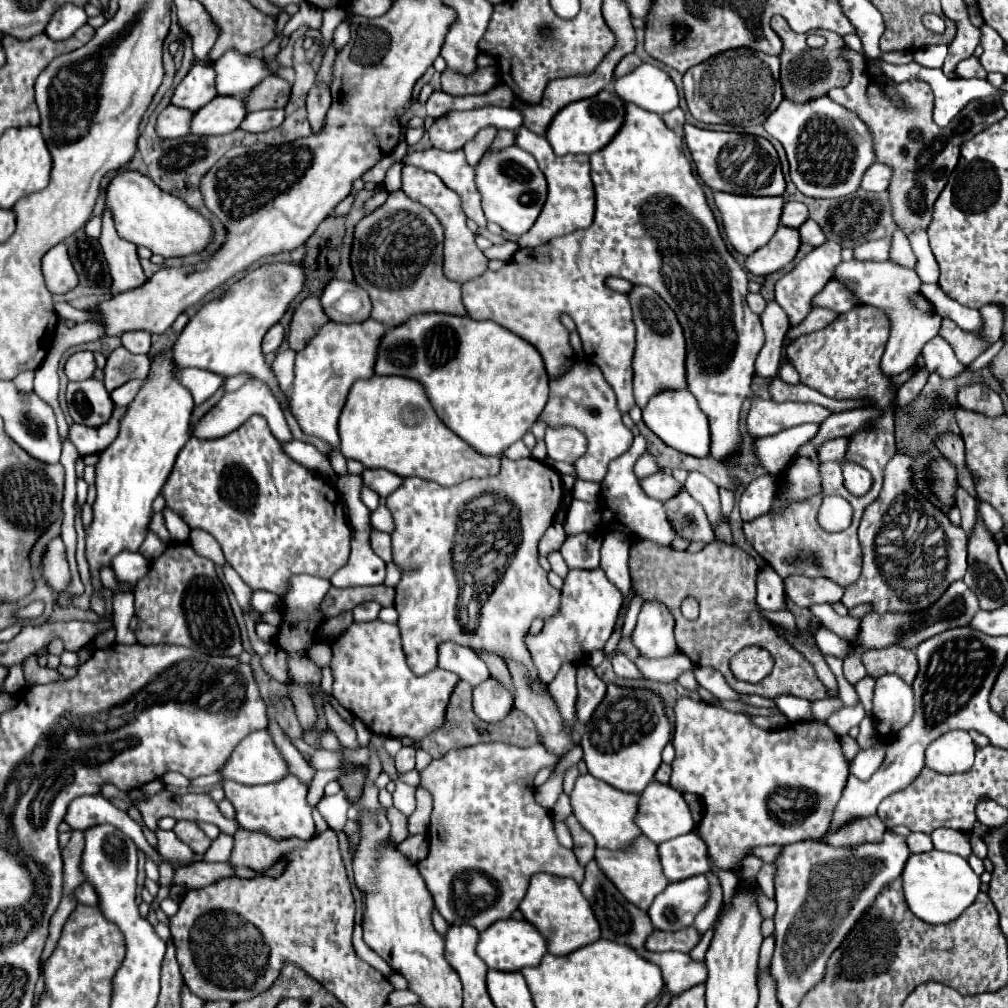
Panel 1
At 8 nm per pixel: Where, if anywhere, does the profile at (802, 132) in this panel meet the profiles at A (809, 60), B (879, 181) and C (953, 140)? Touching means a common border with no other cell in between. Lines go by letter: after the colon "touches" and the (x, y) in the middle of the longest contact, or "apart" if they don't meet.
A: touches (806, 100)
B: touches (864, 174)
C: touches (860, 119)

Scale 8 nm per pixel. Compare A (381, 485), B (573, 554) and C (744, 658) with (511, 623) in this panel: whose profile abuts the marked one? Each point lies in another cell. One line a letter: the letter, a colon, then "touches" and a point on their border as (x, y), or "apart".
A: touches (395, 489)
B: apart
C: apart

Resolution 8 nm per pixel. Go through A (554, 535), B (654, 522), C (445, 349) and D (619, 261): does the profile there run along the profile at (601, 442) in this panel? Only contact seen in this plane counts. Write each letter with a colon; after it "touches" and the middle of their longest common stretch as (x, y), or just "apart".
A: apart
B: touches (615, 459)
C: touches (547, 399)
D: touches (606, 382)

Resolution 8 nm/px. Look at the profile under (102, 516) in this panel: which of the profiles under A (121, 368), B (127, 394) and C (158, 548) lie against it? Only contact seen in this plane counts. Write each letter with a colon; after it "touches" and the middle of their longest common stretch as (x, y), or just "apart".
A: touches (149, 369)
B: touches (136, 392)
C: touches (144, 539)

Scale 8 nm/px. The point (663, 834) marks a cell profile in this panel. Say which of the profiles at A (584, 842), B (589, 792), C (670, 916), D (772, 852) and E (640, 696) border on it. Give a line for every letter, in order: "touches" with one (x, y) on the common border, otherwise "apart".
A: apart
B: touches (635, 816)
C: apart
D: apart
E: touches (646, 786)

